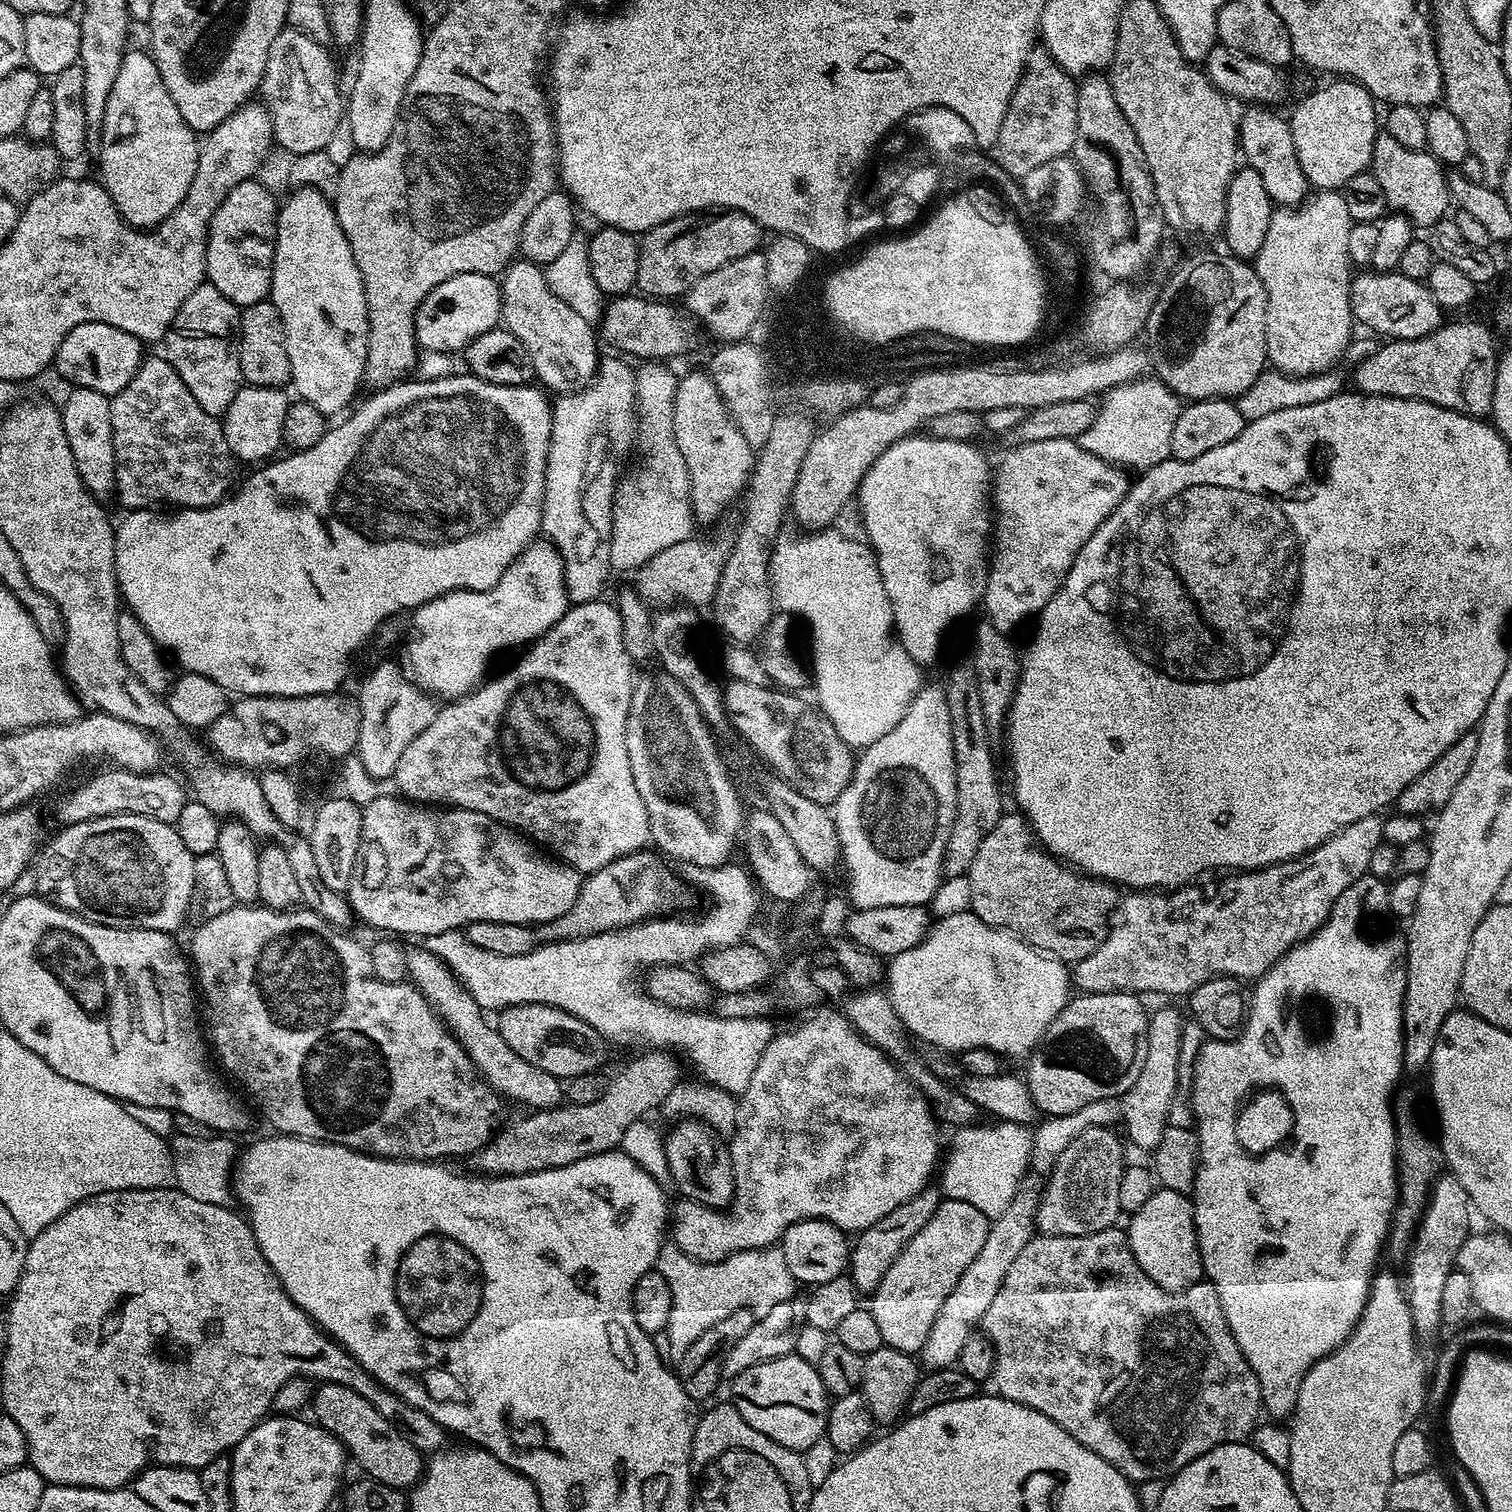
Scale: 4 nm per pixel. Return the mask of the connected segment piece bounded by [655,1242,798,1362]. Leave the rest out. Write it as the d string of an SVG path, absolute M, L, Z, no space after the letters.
M668 1242L658 1254L655 1271L666 1278L666 1286L670 1286L672 1295L670 1322L666 1329L669 1344L666 1356L672 1362L679 1362L686 1350L690 1350L690 1346L714 1326L714 1322L722 1322L722 1318L734 1314L734 1310L751 1308L763 1314L793 1299L795 1292L792 1291L798 1288L779 1246L735 1252L717 1264L703 1264Z

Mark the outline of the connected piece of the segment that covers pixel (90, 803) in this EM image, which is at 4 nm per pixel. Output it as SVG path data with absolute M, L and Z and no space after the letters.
M109 767L107 771L98 773L93 780L70 793L57 806L56 816L61 820L61 825L67 826L118 814L138 814L146 818L154 818L158 822L175 825L178 814L182 814L182 806L190 799L185 785L183 783L180 785L172 776L166 776L162 770L127 772L124 768Z

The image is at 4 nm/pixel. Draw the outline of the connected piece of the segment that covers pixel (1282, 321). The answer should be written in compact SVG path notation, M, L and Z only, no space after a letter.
M1320 190L1302 204L1280 206L1273 211L1266 238L1254 257L1254 267L1266 290L1266 346L1268 364L1275 371L1288 376L1313 376L1329 371L1335 365L1332 363L1347 353L1354 339L1350 306L1354 265L1348 253L1353 223L1343 195L1336 190Z

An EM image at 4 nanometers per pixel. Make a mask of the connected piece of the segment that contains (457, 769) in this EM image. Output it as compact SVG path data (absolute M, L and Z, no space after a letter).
M601 598L585 604L572 604L564 617L535 641L525 651L529 652L513 668L506 669L497 680L489 679L481 683L476 691L469 692L463 700L441 707L434 722L430 722L430 726L426 726L426 730L422 730L422 734L418 734L418 738L414 738L410 746L406 746L402 758L398 758L394 784L401 788L399 791L412 802L423 802L428 806L465 808L478 814L486 814L506 828L515 828L517 832L543 846L553 857L563 860L569 868L576 868L581 874L597 872L623 856L632 856L641 851L649 843L652 831L650 818L646 814L646 802L642 802L642 794L638 794L638 786L634 786L634 774L630 774L630 754L626 754L628 715L634 687L634 661L630 654L626 654L626 646L622 642L620 612L615 603L608 601L607 604L606 600Z

